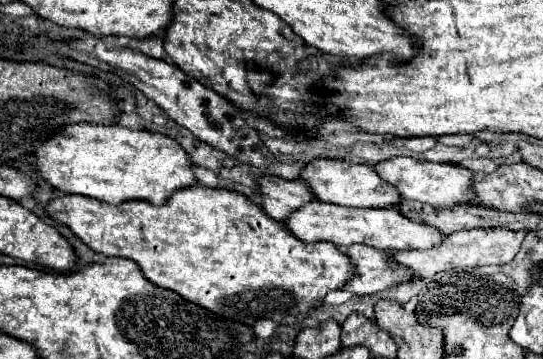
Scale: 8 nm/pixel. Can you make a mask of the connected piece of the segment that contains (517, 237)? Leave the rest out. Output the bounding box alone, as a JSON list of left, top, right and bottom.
[389,229,527,279]

